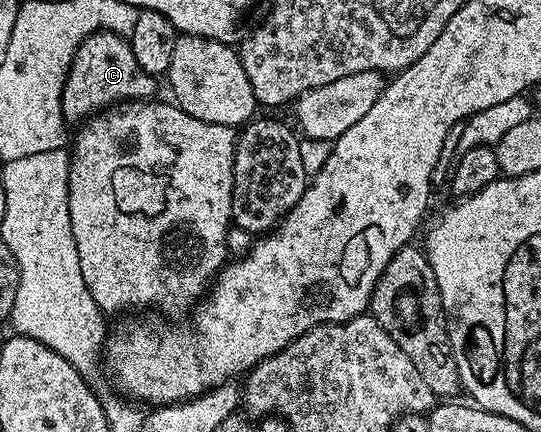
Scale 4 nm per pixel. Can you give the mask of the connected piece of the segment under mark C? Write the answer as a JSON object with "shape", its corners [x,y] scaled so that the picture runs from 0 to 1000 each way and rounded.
{"shape":[[[207,72],[172,74],[137,120],[115,211],[115,266],[124,280],[152,282],[220,236],[275,231],[287,220],[292,192],[251,144],[235,86]]]}

